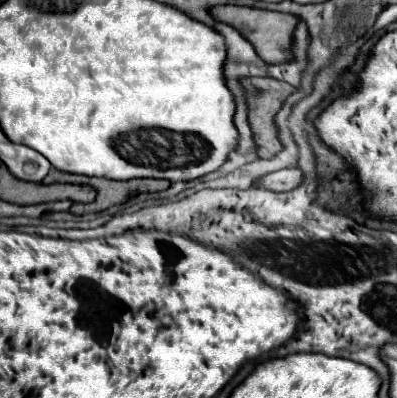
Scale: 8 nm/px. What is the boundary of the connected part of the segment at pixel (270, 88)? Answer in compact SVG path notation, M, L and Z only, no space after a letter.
M249 77L241 79L241 83L247 93L249 123L259 145L259 157L271 159L279 151L283 151L273 117L279 113L285 99L297 89L285 81L269 77Z

